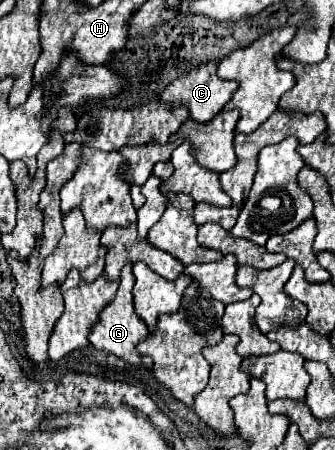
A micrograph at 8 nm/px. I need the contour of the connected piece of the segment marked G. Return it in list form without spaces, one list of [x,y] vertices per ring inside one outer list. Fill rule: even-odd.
[[[127,263],[127,265],[123,267],[123,271],[121,271],[121,281],[119,281],[119,291],[117,291],[117,295],[115,295],[115,301],[113,301],[107,309],[103,309],[99,323],[93,325],[93,329],[91,329],[91,333],[89,333],[89,343],[91,343],[97,351],[103,351],[103,353],[107,353],[107,355],[115,355],[115,357],[119,357],[119,359],[123,359],[123,361],[127,361],[127,363],[131,363],[131,365],[135,365],[135,367],[145,367],[135,347],[137,347],[141,341],[147,339],[149,331],[147,331],[147,327],[143,325],[143,321],[139,321],[139,319],[135,317],[133,297],[131,297],[133,283],[135,283],[135,279],[133,279],[133,273],[131,273],[131,263]]]

